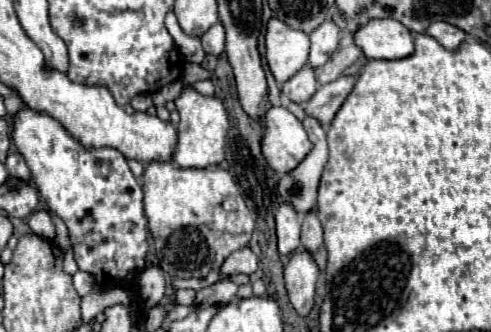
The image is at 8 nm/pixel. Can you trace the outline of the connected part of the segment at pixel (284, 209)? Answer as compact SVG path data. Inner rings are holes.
M283 202L275 214L275 222L277 222L277 246L279 246L279 254L291 254L299 248L299 234L301 234L301 222L299 222L299 214L295 212L295 208L291 208L291 204Z

